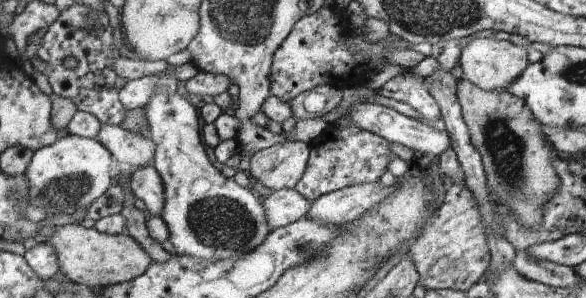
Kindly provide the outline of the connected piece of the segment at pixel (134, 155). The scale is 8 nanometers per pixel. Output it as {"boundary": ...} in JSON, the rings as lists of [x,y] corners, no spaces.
{"boundary":[[[103,124],[97,140],[110,150],[110,153],[118,162],[126,164],[127,168],[137,168],[152,164],[157,152],[157,143],[147,132],[144,130],[133,132],[126,129],[123,125],[113,126],[112,124]]]}

